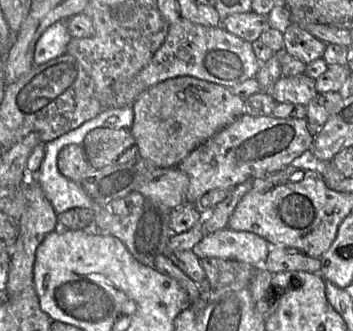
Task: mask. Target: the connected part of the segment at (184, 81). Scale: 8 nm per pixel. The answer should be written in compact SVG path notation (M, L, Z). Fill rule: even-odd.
M183 76L165 80L145 90L134 102L133 110L134 110L134 121L130 130L138 147L138 157L153 163L158 168L165 169L177 166L198 146L200 146L202 143L204 143L209 138L214 136L217 132L224 129L234 120L236 120L238 117L244 114L244 100L239 96L231 93L231 90L228 89L227 87L190 76Z

